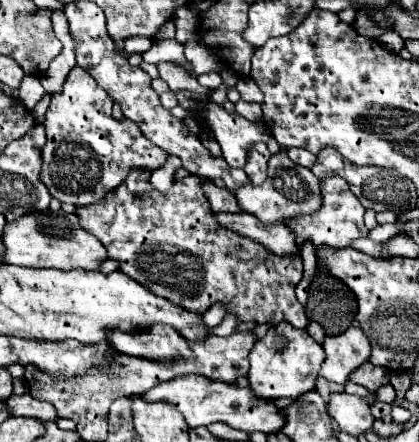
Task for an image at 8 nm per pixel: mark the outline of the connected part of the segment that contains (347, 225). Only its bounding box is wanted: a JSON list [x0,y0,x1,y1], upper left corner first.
[290,175,368,249]

